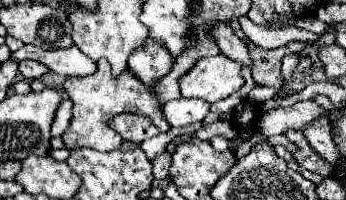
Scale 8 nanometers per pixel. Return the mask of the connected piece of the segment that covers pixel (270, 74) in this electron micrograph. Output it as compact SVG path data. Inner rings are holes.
M249 43L247 47L249 47L251 59L253 59L253 79L257 83L261 83L261 85L275 87L277 91L281 91L281 87L283 87L283 81L281 81L281 59L287 53L301 53L305 49L303 43L289 43L285 47L273 49L273 51L261 49L261 47L253 45L253 43Z

